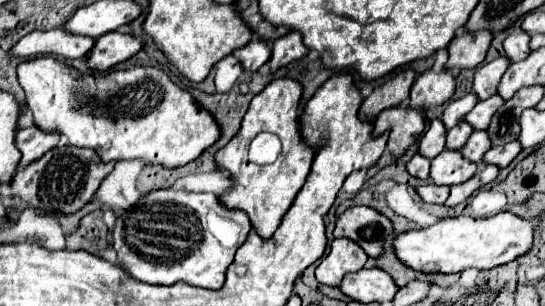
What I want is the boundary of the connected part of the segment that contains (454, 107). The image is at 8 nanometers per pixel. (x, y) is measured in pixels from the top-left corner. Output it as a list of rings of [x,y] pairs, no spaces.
[[[472,92],[472,94],[466,94],[464,98],[452,100],[452,102],[446,106],[444,114],[442,114],[442,122],[446,124],[448,130],[454,128],[460,120],[464,120],[464,116],[466,116],[476,104],[478,104],[478,96],[474,96],[474,92]]]

